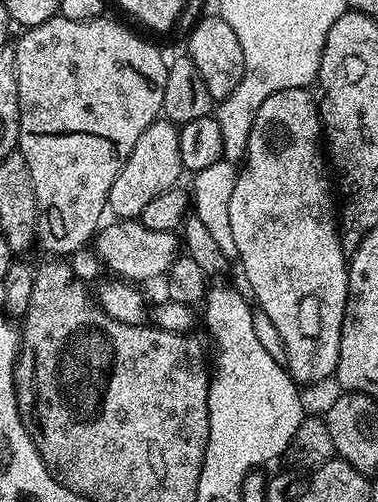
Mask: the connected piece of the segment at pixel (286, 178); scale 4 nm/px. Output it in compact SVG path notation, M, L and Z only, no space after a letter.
M291 87L277 91L261 103L249 133L247 156L229 197L229 226L236 244L237 263L243 268L253 301L255 296L254 304L269 315L284 341L287 372L292 381L303 387L330 378L337 367L343 316L347 313L349 264L337 224L337 205L331 202L333 185L327 182L329 169L321 144L319 103L316 94L311 93L310 88Z

